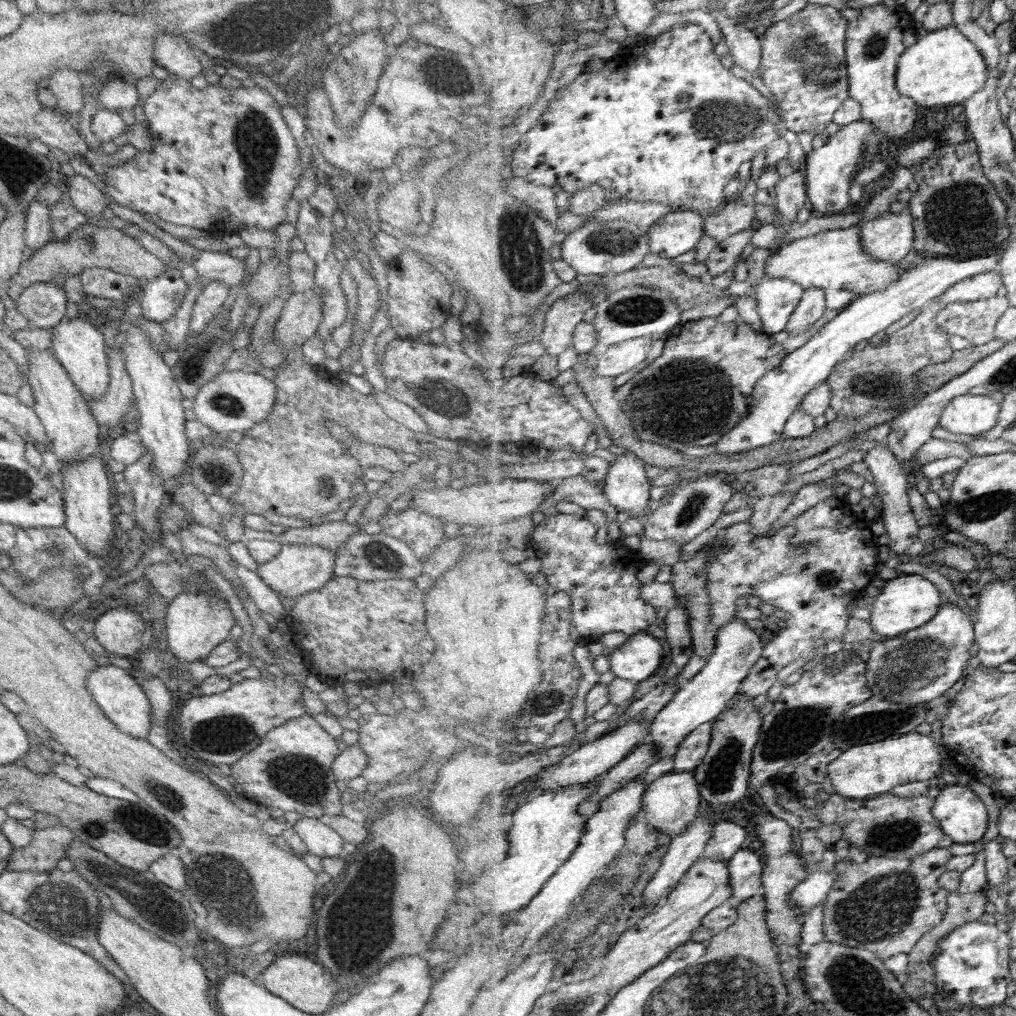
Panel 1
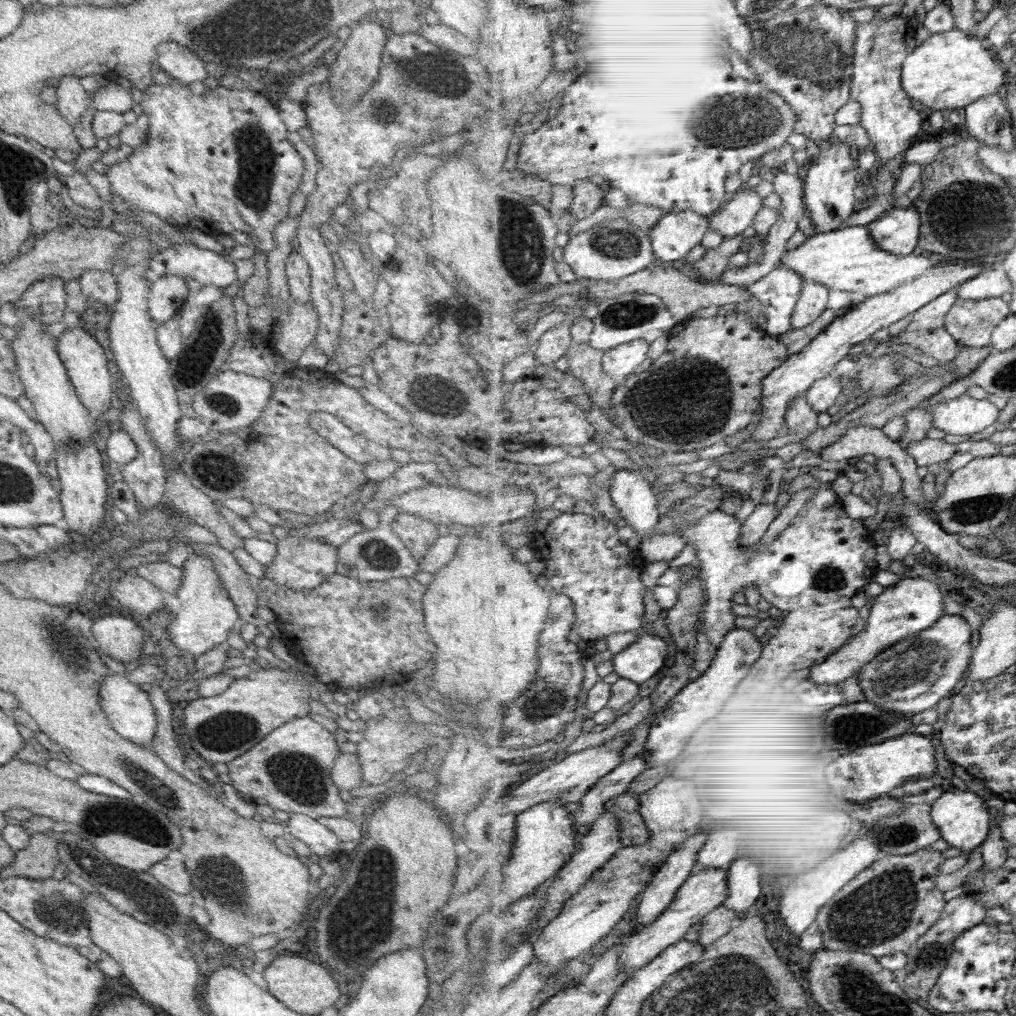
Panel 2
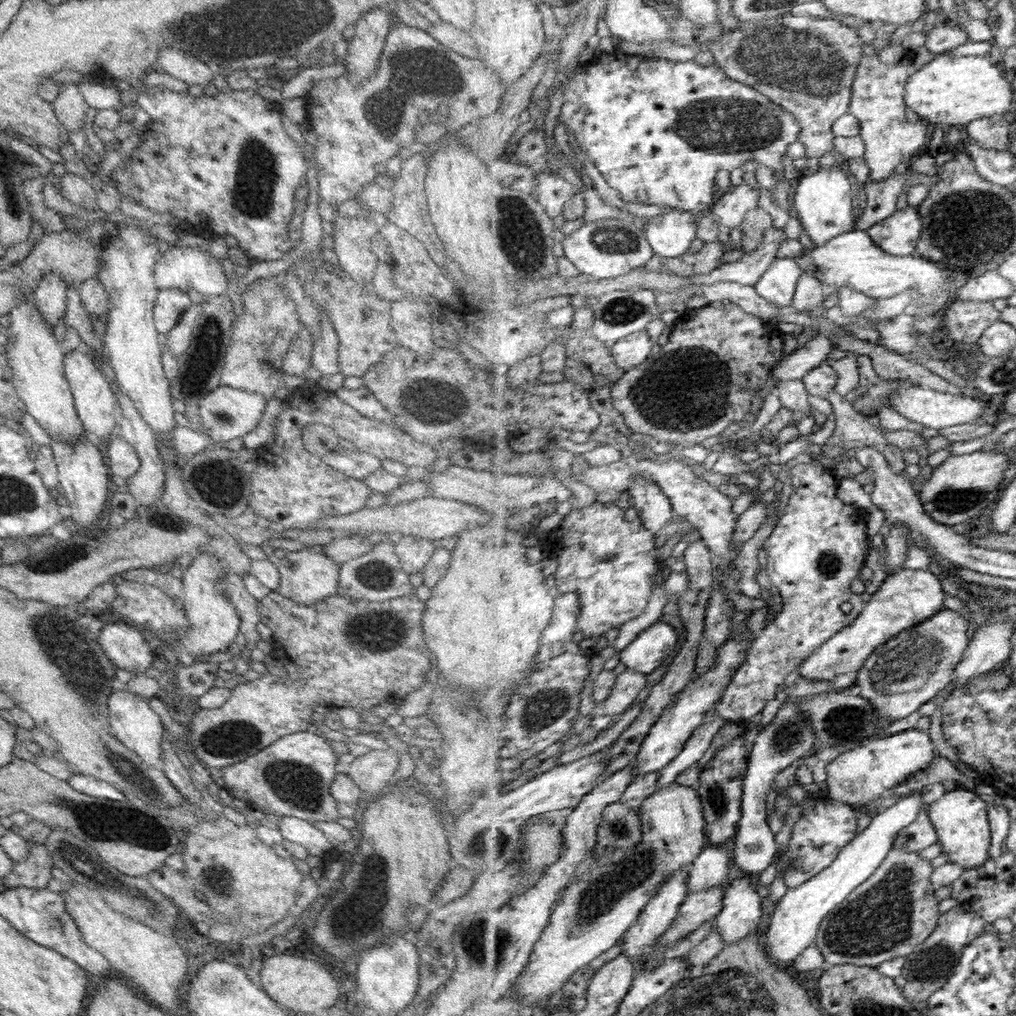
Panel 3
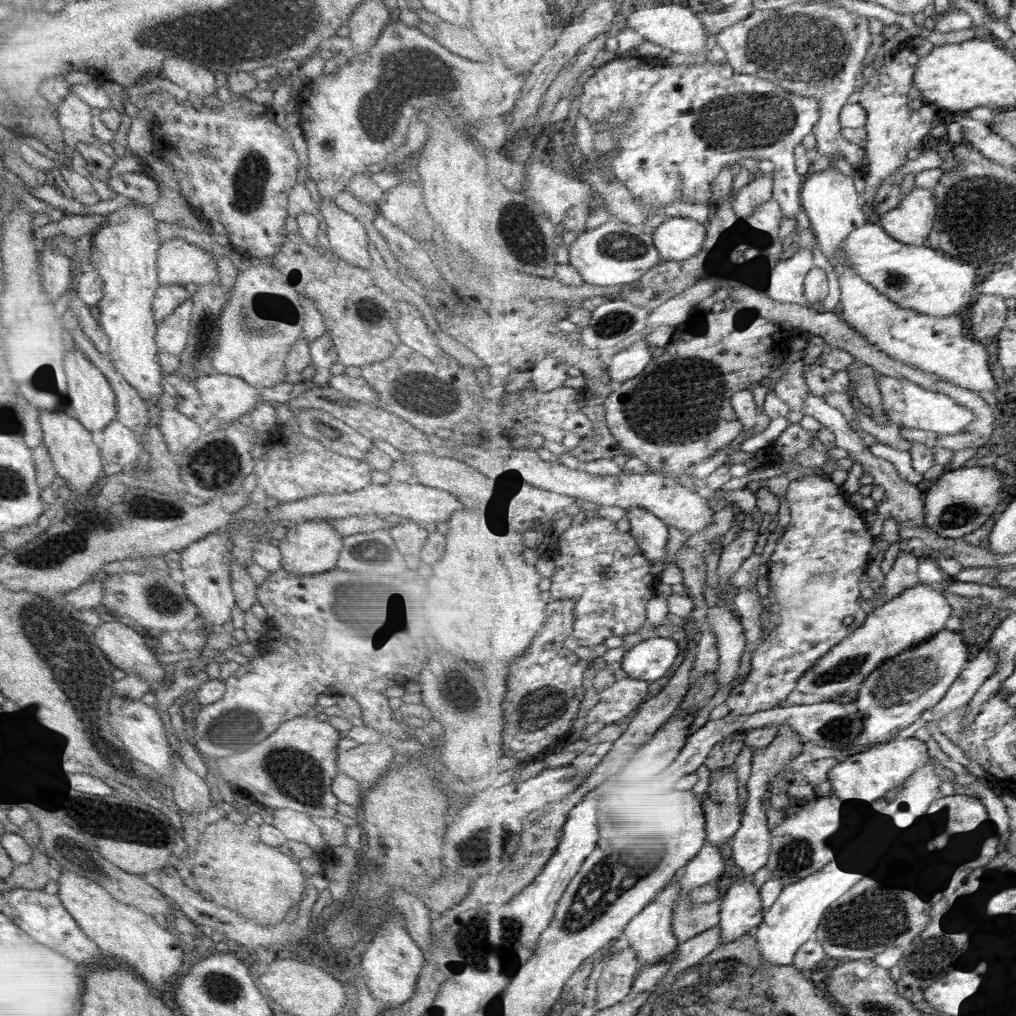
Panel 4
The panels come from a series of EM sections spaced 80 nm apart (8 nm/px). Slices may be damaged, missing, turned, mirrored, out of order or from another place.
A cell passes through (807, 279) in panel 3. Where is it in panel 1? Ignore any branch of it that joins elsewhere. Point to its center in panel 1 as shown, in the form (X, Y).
(813, 306)

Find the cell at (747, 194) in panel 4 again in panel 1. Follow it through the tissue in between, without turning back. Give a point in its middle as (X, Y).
(734, 218)

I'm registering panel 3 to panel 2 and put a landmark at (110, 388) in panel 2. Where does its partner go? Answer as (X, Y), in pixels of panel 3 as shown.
(113, 401)

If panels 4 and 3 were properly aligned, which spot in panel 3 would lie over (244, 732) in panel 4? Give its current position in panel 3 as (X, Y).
(244, 742)

